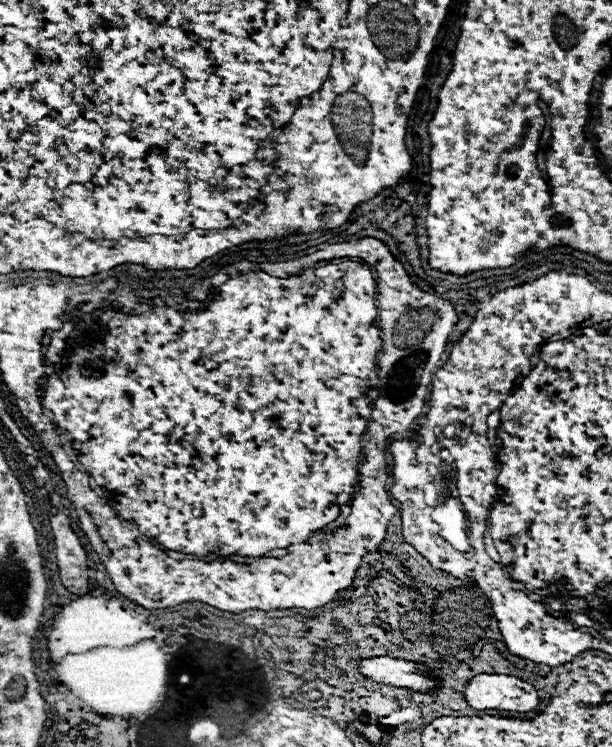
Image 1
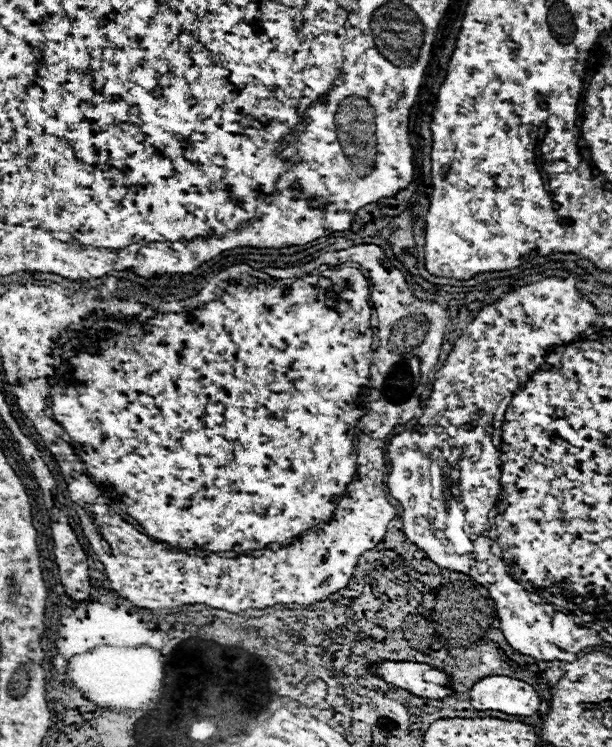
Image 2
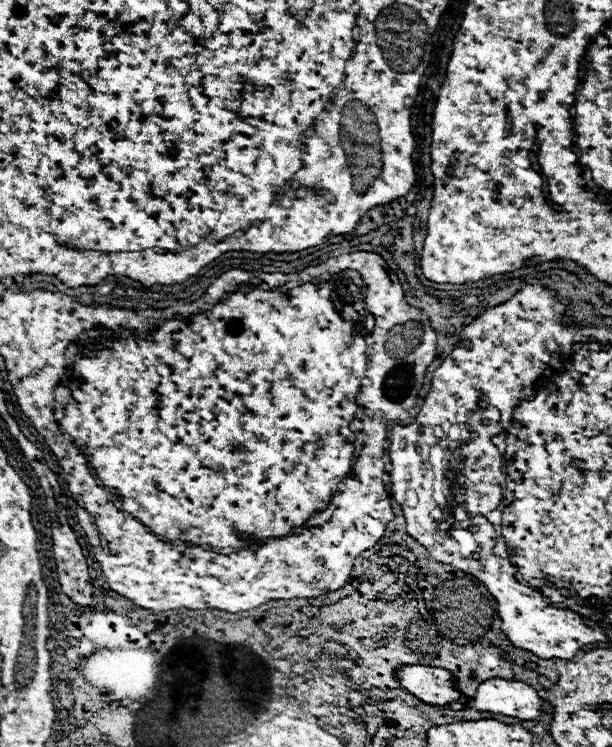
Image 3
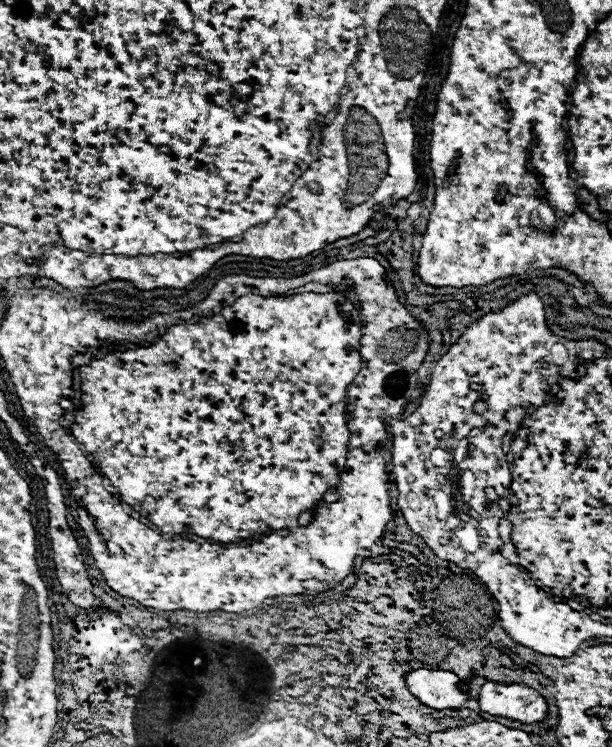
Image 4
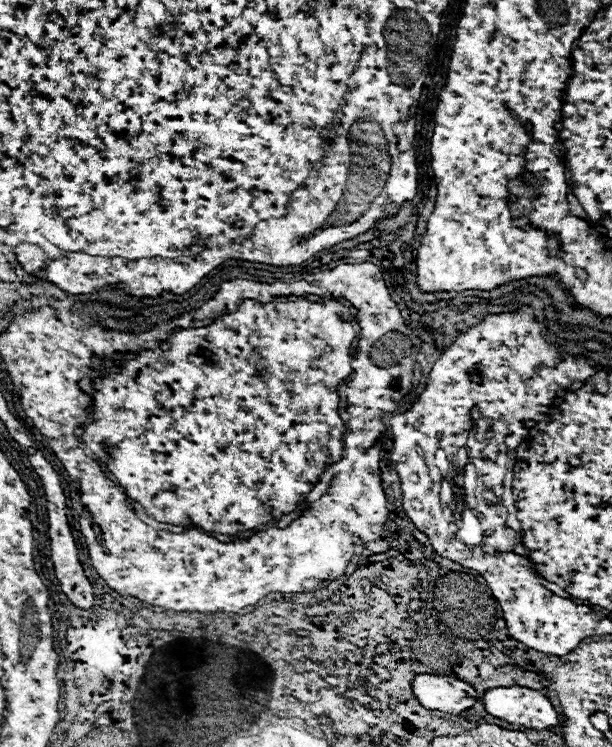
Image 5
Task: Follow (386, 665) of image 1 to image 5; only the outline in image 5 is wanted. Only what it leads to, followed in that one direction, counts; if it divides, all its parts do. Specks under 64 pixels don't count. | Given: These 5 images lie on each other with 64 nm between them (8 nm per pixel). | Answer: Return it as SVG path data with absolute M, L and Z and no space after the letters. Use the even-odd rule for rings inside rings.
M418 674L412 682L412 688L424 708L454 716L470 710L478 702L478 692L470 684L452 676Z

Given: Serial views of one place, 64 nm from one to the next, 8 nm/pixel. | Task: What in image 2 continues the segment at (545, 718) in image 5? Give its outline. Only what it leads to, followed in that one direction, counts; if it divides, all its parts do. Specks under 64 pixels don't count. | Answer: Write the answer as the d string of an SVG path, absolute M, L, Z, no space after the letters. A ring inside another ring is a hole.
M488 676L470 690L470 702L476 710L498 710L512 716L534 716L540 708L536 690L516 678Z

